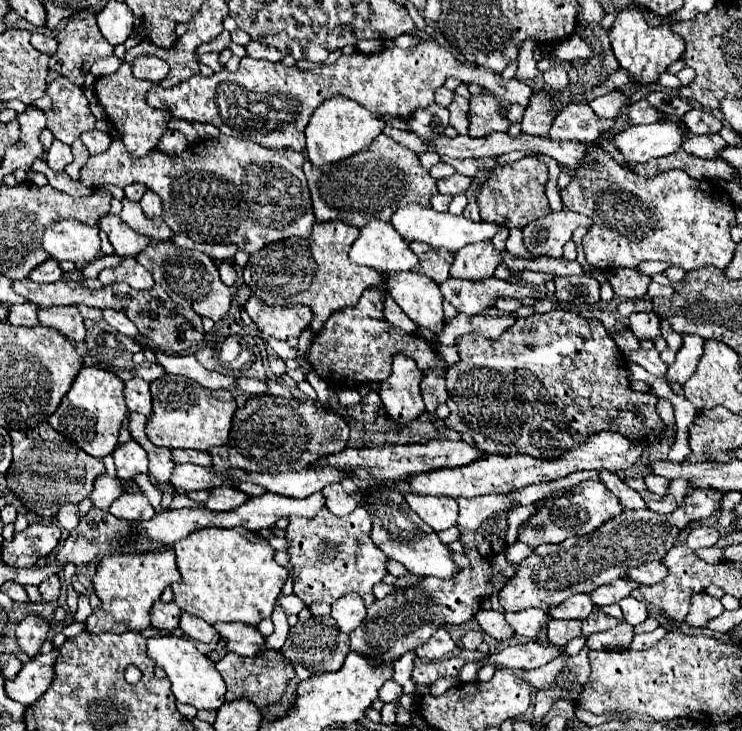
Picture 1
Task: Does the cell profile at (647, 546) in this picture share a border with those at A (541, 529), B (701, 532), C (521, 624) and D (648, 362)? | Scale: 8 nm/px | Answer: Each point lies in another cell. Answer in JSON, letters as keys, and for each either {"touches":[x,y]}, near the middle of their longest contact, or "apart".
{"A":{"touches":[582,534]},"B":{"touches":[698,522]},"C":{"touches":[526,608]},"D":"apart"}

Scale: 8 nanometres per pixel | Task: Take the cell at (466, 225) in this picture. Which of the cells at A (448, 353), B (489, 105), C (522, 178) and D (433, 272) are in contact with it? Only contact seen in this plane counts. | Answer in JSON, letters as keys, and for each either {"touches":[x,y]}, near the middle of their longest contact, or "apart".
{"A":"apart","B":"apart","C":{"touches":[496,222]},"D":{"touches":[432,246]}}

